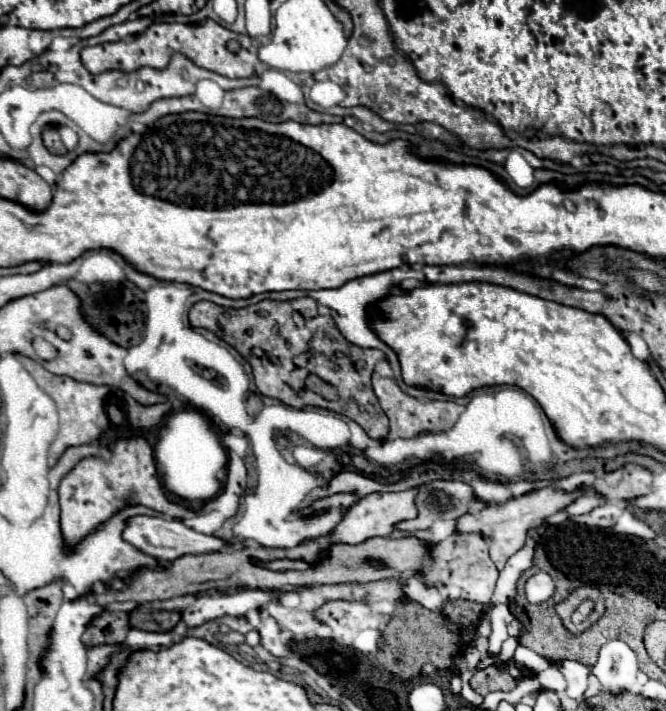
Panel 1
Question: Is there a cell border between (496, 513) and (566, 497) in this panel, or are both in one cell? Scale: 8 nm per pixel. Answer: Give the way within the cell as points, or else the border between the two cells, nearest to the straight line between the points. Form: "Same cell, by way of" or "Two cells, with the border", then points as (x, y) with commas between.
Same cell, by way of (531, 505)

